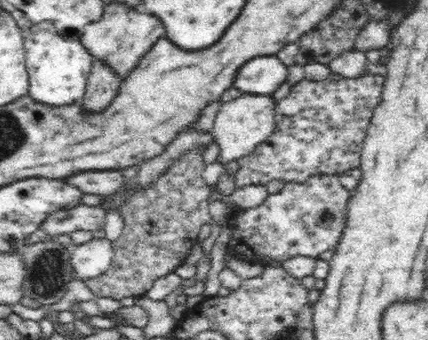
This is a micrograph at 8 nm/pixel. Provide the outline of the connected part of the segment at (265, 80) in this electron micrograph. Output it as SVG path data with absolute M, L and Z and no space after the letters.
M277 55L256 57L238 71L234 88L243 94L271 96L287 81L288 66Z

